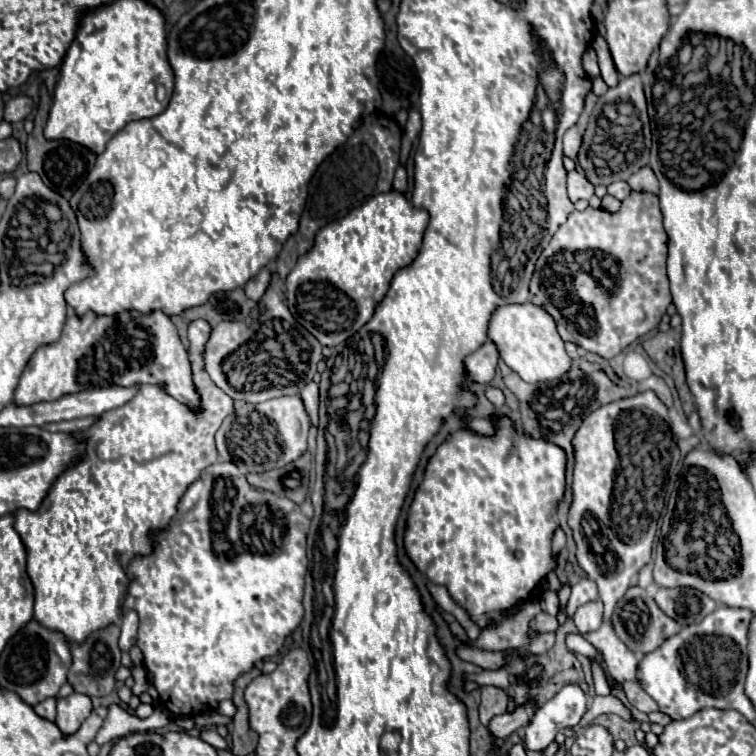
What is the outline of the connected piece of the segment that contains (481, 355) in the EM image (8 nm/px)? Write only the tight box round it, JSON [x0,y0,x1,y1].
[464,342,498,382]

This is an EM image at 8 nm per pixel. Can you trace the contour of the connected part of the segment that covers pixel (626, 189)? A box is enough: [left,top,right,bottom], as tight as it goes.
[608,182,630,200]

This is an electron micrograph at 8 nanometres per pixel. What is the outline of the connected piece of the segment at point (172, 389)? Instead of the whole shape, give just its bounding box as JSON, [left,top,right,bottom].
[14,310,200,408]

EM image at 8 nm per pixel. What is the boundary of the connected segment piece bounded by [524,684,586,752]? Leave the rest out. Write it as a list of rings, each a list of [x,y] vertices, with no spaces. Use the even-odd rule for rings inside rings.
[[[564,686],[552,700],[536,710],[534,722],[524,730],[524,746],[532,752],[542,752],[554,740],[556,732],[572,728],[586,712],[586,694],[580,686]]]

